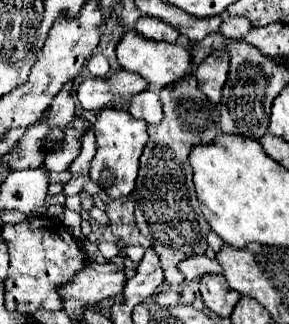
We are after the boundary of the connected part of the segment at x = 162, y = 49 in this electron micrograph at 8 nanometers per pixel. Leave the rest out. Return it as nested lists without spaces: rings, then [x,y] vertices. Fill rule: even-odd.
[[[126,30],[116,46],[116,58],[118,64],[124,70],[132,70],[136,74],[140,74],[148,84],[152,86],[168,86],[180,78],[184,78],[190,70],[192,70],[192,60],[190,60],[190,52],[178,44],[168,44],[168,42],[152,42],[148,38],[140,38],[140,34],[136,34],[134,30]]]

